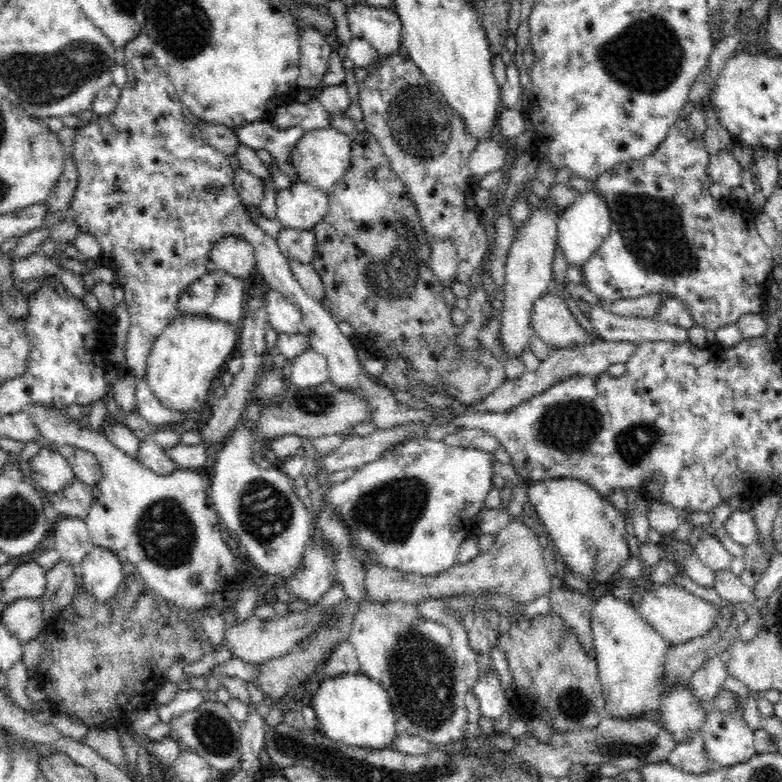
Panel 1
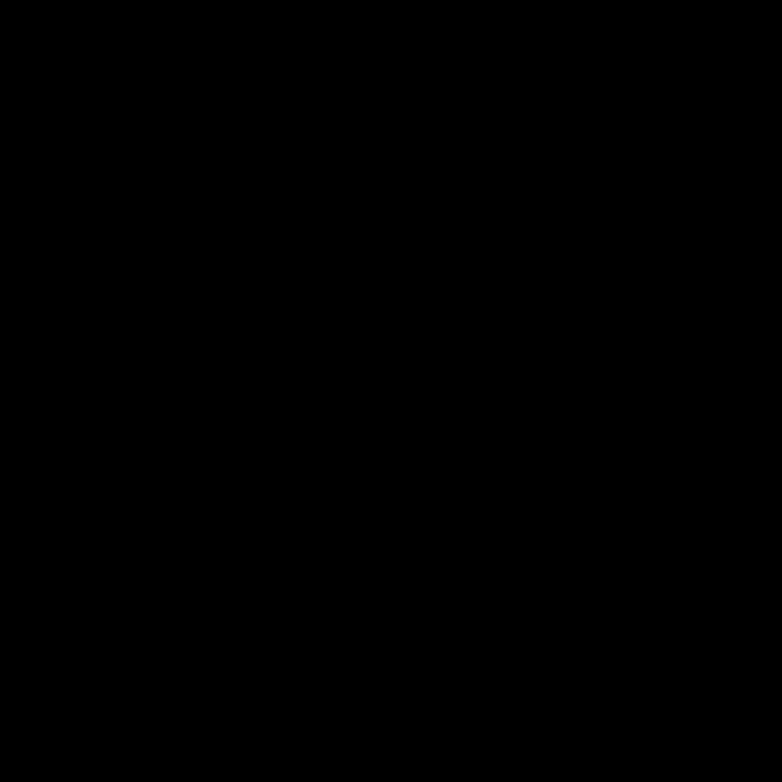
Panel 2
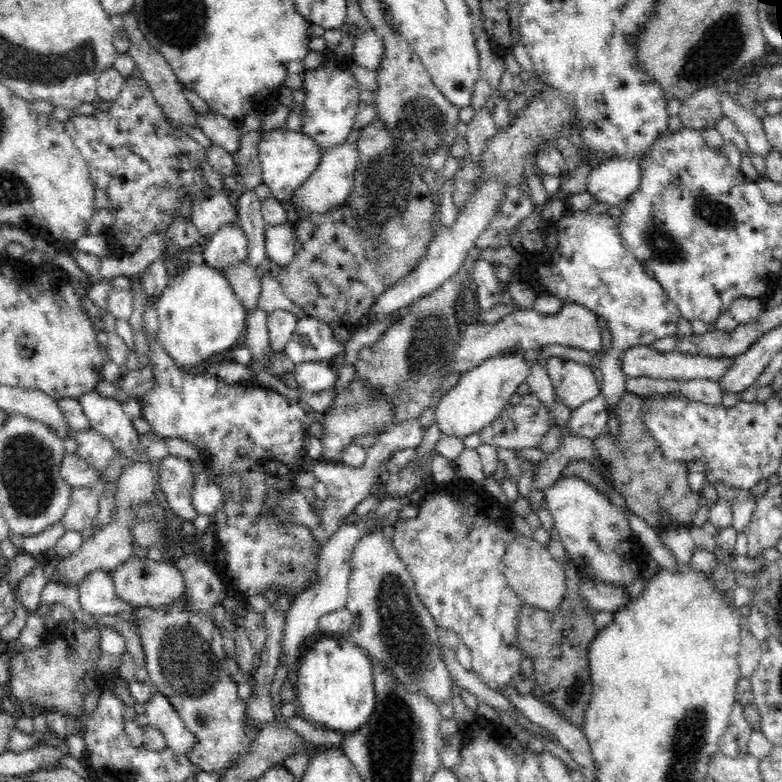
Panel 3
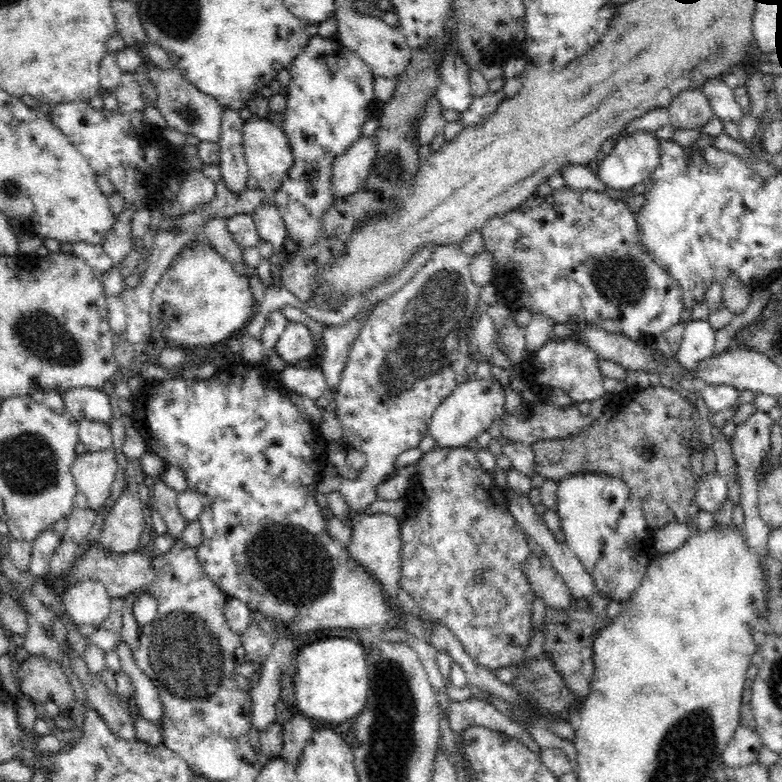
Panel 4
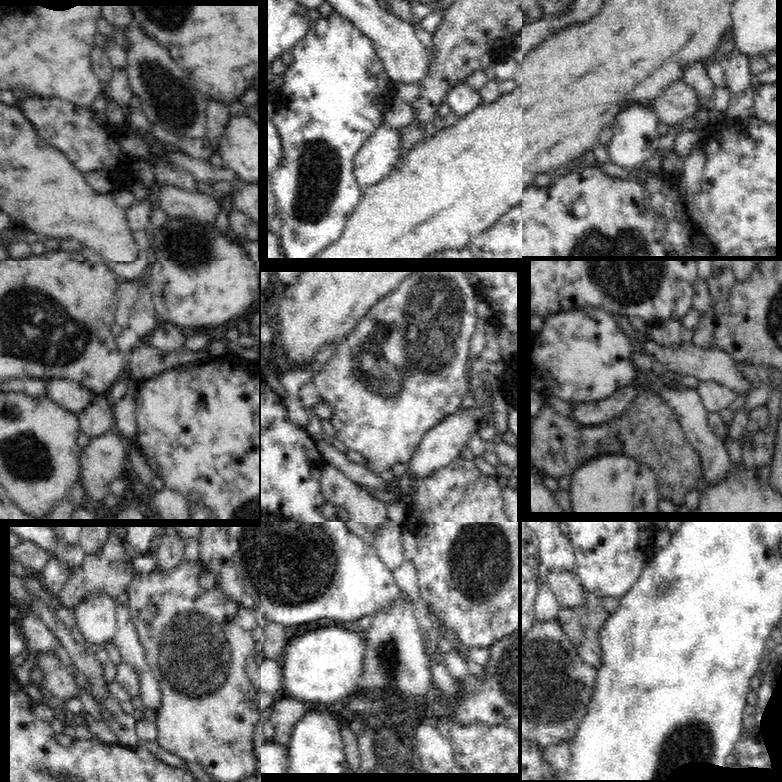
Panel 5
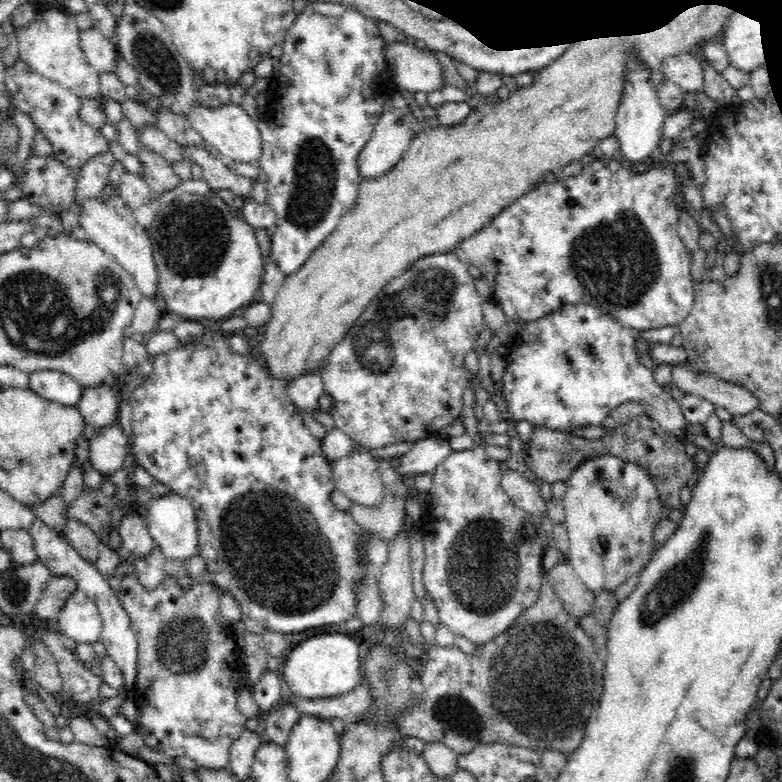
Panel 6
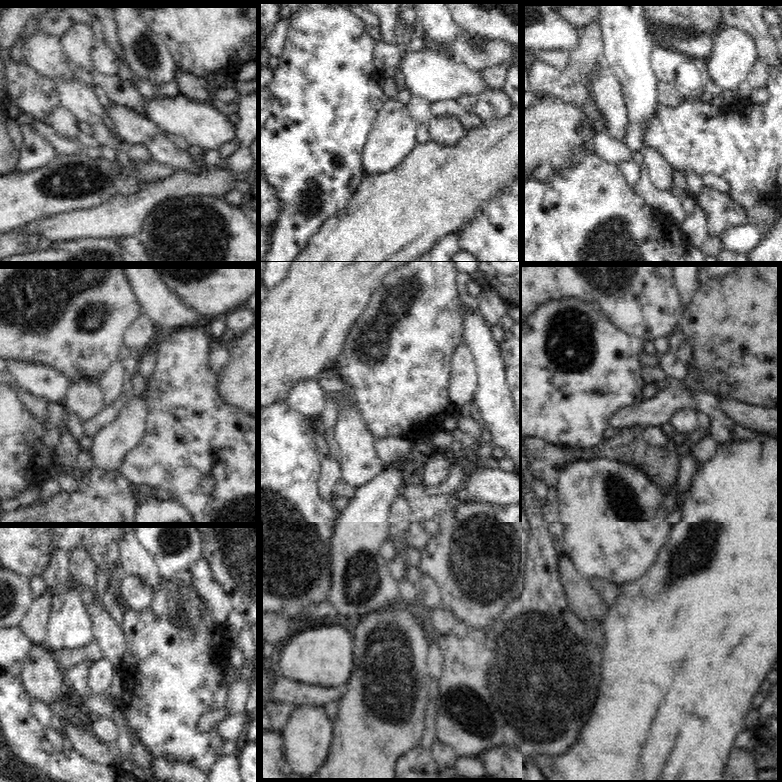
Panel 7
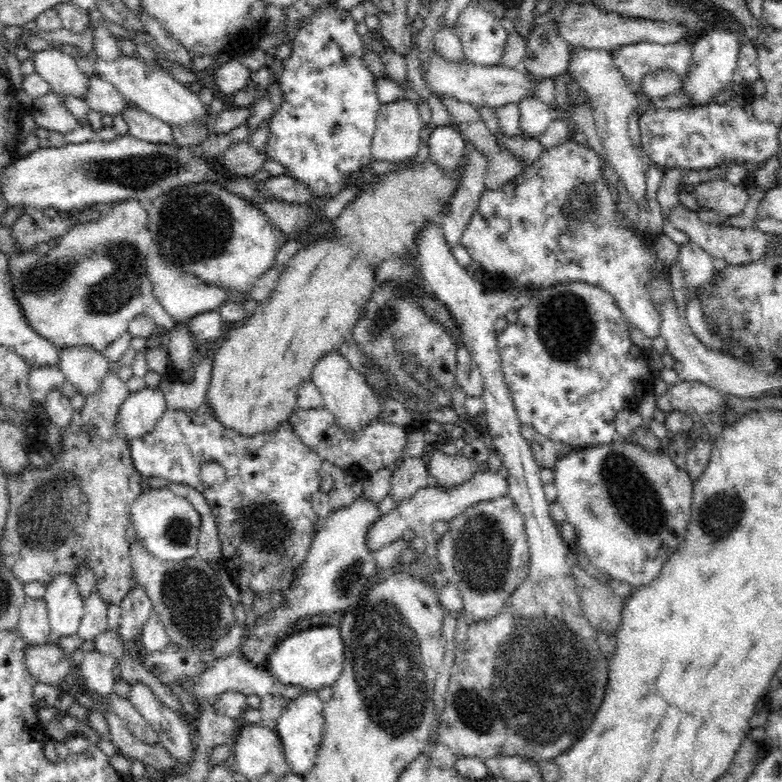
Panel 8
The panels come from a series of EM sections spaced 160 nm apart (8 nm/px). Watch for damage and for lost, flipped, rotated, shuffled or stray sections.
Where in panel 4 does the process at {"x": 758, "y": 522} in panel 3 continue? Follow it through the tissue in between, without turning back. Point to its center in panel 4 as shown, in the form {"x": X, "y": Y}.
{"x": 776, "y": 498}

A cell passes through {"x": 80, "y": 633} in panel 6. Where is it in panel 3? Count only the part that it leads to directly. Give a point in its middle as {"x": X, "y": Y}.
{"x": 97, "y": 595}

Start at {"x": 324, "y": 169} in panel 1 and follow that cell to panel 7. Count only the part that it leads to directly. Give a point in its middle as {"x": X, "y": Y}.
{"x": 202, "y": 125}

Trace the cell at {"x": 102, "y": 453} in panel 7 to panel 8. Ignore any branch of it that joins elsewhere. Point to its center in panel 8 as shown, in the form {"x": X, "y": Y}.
{"x": 142, "y": 410}

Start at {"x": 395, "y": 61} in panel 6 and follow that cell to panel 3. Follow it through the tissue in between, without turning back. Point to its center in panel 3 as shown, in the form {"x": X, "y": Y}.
{"x": 369, "y": 49}

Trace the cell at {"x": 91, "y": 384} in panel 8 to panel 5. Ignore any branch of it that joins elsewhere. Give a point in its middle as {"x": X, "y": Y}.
{"x": 98, "y": 417}

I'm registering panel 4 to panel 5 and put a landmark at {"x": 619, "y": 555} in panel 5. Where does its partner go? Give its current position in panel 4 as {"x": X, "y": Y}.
{"x": 619, "y": 557}

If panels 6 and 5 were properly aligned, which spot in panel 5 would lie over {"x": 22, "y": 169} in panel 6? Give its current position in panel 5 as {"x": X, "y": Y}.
{"x": 19, "y": 174}

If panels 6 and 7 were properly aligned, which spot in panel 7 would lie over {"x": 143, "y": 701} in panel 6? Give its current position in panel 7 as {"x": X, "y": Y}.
{"x": 137, "y": 708}

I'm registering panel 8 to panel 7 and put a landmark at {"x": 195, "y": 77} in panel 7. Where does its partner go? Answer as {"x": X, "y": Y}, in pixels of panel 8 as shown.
{"x": 201, "y": 70}

